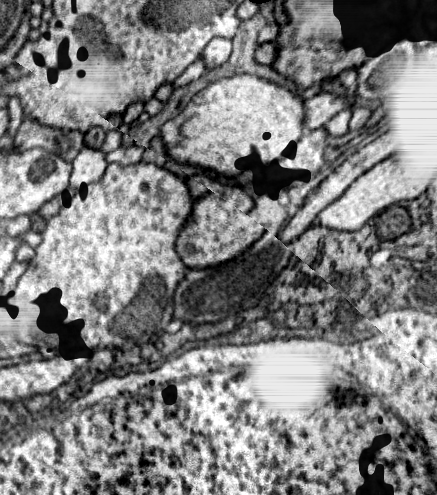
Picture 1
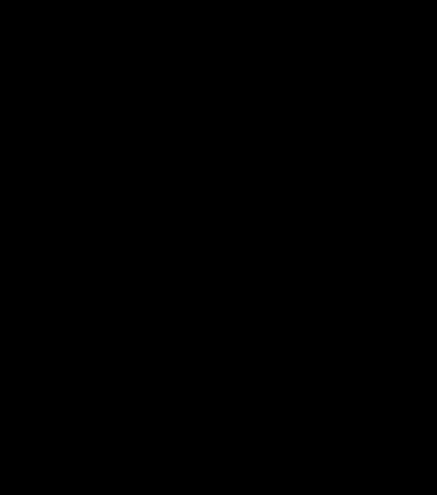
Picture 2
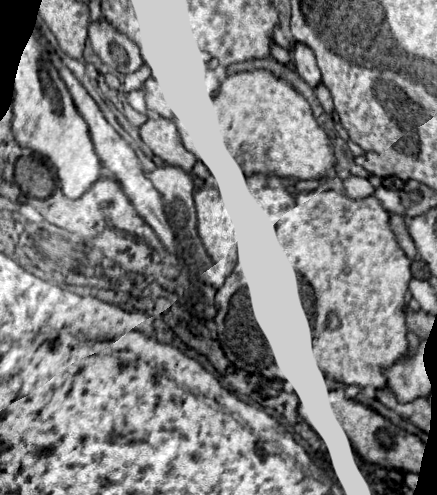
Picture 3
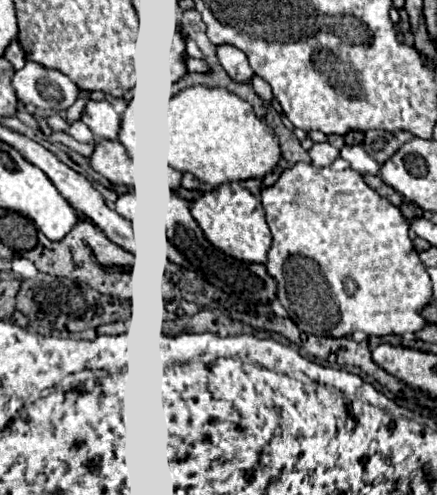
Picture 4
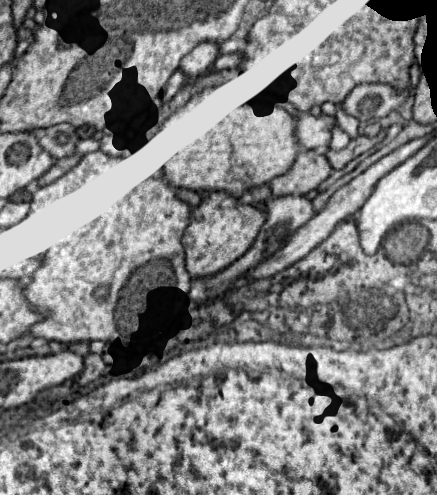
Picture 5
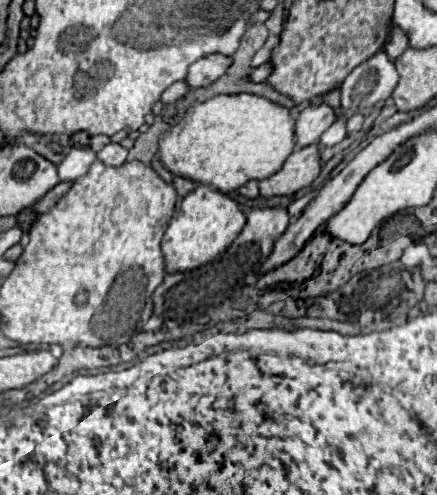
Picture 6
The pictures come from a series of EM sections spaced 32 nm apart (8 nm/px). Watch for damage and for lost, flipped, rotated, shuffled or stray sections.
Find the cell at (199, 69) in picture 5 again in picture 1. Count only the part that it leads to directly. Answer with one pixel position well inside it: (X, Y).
(215, 54)

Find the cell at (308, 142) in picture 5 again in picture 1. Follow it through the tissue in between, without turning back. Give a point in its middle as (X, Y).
(321, 109)

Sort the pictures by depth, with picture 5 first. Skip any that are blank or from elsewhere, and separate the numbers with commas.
5, 3, 4, 6, 1

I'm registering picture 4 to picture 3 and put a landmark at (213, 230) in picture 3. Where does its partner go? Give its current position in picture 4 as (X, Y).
(221, 234)

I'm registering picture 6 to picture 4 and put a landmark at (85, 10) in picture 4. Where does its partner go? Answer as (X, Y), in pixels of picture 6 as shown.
(329, 14)

